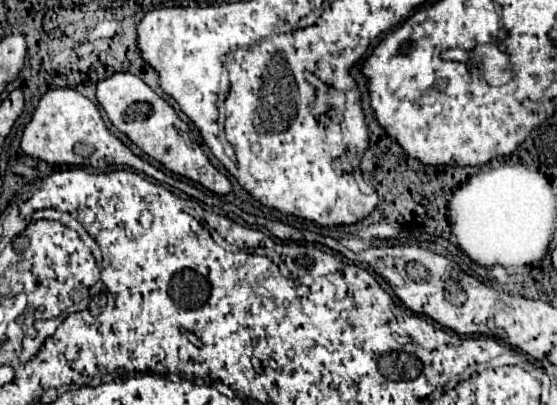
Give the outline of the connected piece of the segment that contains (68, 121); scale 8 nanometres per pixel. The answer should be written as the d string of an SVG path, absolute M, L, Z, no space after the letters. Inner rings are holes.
M54 88L40 98L40 104L38 104L32 120L24 130L20 146L22 146L22 152L26 152L28 156L40 158L48 164L92 166L92 168L100 168L100 170L106 170L108 166L130 166L136 172L144 172L162 184L170 184L170 186L184 190L182 182L176 180L176 184L174 184L174 178L160 172L150 162L136 156L126 144L122 144L106 128L100 112L98 112L98 106L94 102L90 102L86 96L82 96L80 92L70 90L70 88Z

